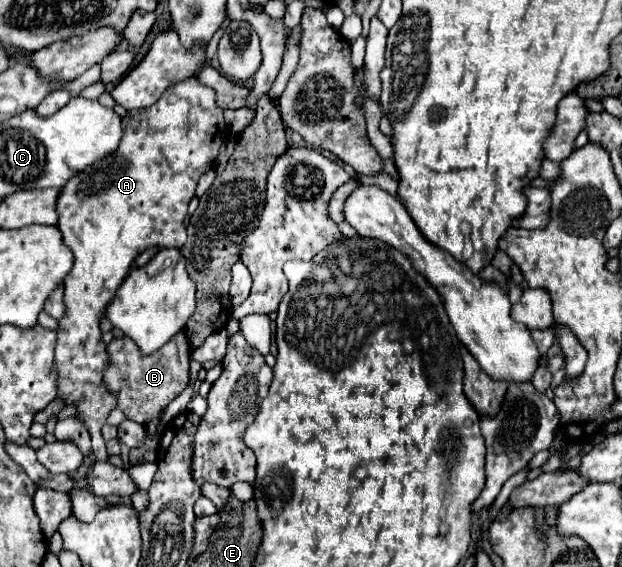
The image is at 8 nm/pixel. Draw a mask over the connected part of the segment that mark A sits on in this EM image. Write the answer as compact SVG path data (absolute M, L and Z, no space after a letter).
M196 77L186 79L186 81L182 81L182 83L176 83L176 85L168 87L168 91L164 91L164 95L160 97L160 101L154 103L154 105L150 105L148 109L130 111L128 117L124 117L124 137L122 137L122 141L120 141L118 151L116 151L114 155L106 157L104 161L98 161L98 163L94 163L92 167L84 169L84 171L78 173L74 179L70 179L70 181L64 185L64 189L62 189L62 195L58 197L58 205L56 205L58 217L60 217L58 229L60 229L60 233L62 233L64 245L70 247L70 251L74 253L74 267L72 267L72 271L70 271L70 273L66 275L66 279L64 279L64 287L66 287L66 291L64 291L64 305L66 305L66 311L64 311L64 319L58 321L58 329L56 329L56 333L58 333L58 343L56 343L55 346L54 357L54 371L56 371L56 375L58 375L58 383L56 383L58 393L56 393L56 397L60 397L60 399L64 401L64 405L74 405L74 407L78 409L78 419L80 419L80 421L84 423L84 427L88 429L88 433L90 433L90 437L92 437L94 455L96 455L96 459L100 459L100 461L108 459L106 441L102 439L102 427L104 427L104 423L106 423L108 413L110 413L112 409L116 409L116 397L104 387L104 371L106 371L106 367L108 367L108 363L110 363L110 357L108 357L108 353L106 353L106 343L102 341L100 319L106 315L106 307L108 307L108 303L114 299L116 289L118 289L120 283L124 281L124 277L126 277L126 273L128 273L128 269L130 269L134 257L138 257L138 255L140 255L142 251L146 251L148 247L182 247L182 245L184 245L184 239L186 239L184 217L186 217L186 213L188 213L188 203L190 203L190 199L194 197L194 191L196 191L196 185L198 185L200 175L206 173L206 169L208 169L208 167L214 163L214 159L218 157L220 145L222 145L222 141L226 140L227 134L228 127L226 127L226 123L224 123L224 113L222 113L222 109L216 105L214 91L212 91L210 87L200 85Z

